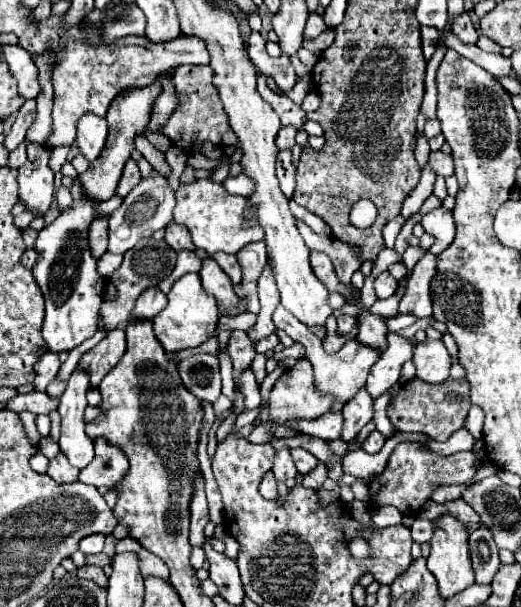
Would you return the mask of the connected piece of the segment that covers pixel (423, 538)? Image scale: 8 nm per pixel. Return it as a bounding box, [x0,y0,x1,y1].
[411,518,435,544]

